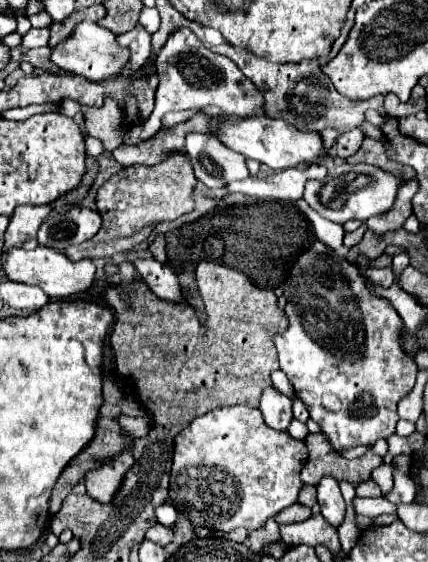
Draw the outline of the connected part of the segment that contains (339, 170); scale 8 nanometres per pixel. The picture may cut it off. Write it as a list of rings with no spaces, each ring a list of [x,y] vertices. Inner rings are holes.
[[[342,164],[328,168],[328,174],[324,180],[308,180],[304,190],[304,200],[326,220],[332,220],[336,224],[344,224],[348,220],[368,220],[374,214],[386,212],[394,198],[396,190],[402,184],[402,180],[382,168],[368,166],[368,164]]]

